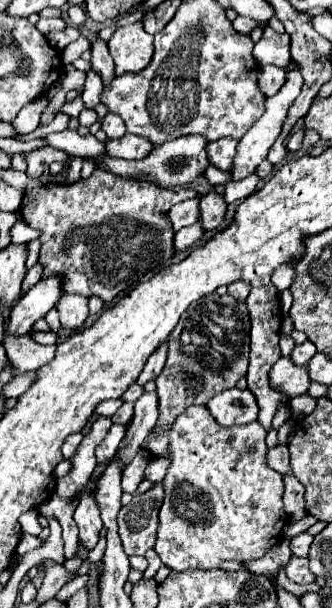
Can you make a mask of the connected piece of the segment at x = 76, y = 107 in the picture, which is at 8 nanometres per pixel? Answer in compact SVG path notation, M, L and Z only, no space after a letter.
M75 97L73 101L65 101L65 105L59 109L59 113L65 113L65 115L69 115L69 117L79 117L79 113L81 113L83 107L85 107L85 105L83 105L81 97Z

